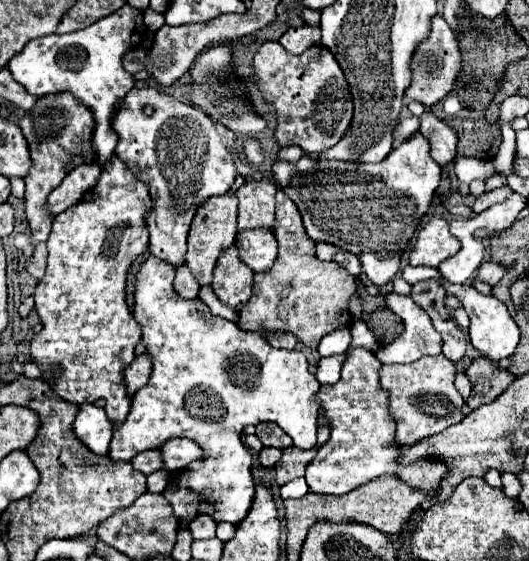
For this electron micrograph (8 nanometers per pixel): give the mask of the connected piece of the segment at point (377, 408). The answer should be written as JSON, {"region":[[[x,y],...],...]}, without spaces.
{"region":[[[351,349],[347,361],[343,363],[341,379],[335,385],[325,385],[317,391],[317,403],[323,415],[329,419],[331,437],[325,445],[317,447],[315,457],[307,463],[307,485],[309,491],[321,495],[341,495],[347,493],[375,477],[395,475],[413,489],[425,493],[422,509],[431,507],[433,495],[441,485],[441,479],[449,473],[449,465],[443,459],[421,457],[413,463],[401,463],[403,447],[395,441],[395,421],[389,415],[389,393],[379,381],[381,363],[367,349]]]}

